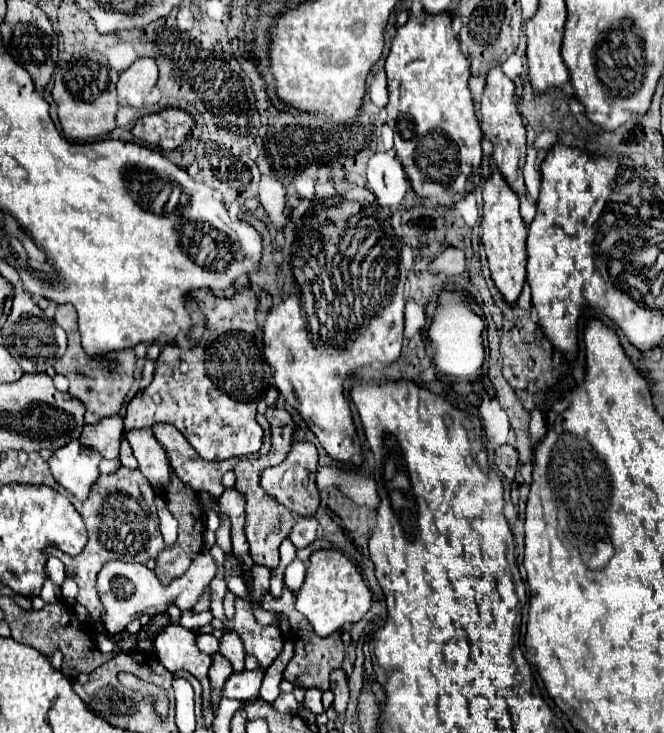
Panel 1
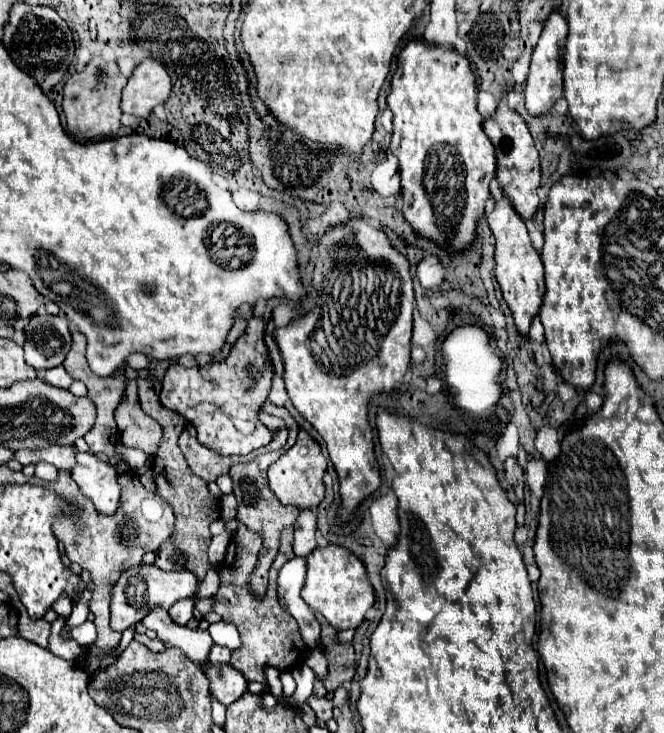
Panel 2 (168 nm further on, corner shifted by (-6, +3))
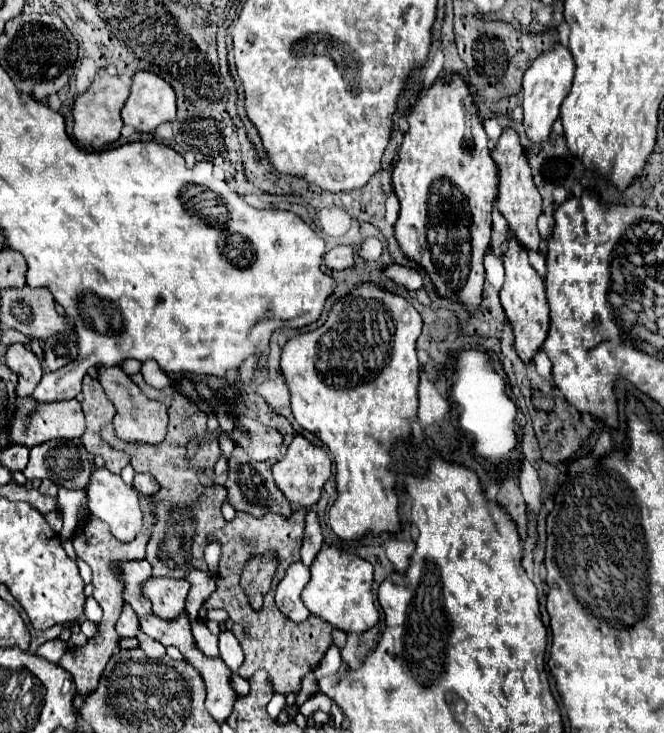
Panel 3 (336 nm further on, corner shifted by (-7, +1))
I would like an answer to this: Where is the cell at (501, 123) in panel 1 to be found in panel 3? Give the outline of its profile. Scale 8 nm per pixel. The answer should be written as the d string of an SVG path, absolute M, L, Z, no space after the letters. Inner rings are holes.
M505 129L501 139L497 141L495 149L491 151L493 161L499 167L499 185L497 185L497 209L507 221L507 227L511 235L519 241L521 247L539 251L541 237L537 233L537 217L541 215L541 195L537 187L533 185L531 177L531 167L525 157L525 151L519 143L519 135L513 129Z

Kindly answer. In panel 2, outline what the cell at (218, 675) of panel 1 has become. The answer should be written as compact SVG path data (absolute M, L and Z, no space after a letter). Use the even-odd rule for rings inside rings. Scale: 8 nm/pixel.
M214 645L212 651L210 651L210 661L212 661L214 665L228 665L228 663L230 663L230 657L232 657L230 649L220 647L220 645Z

